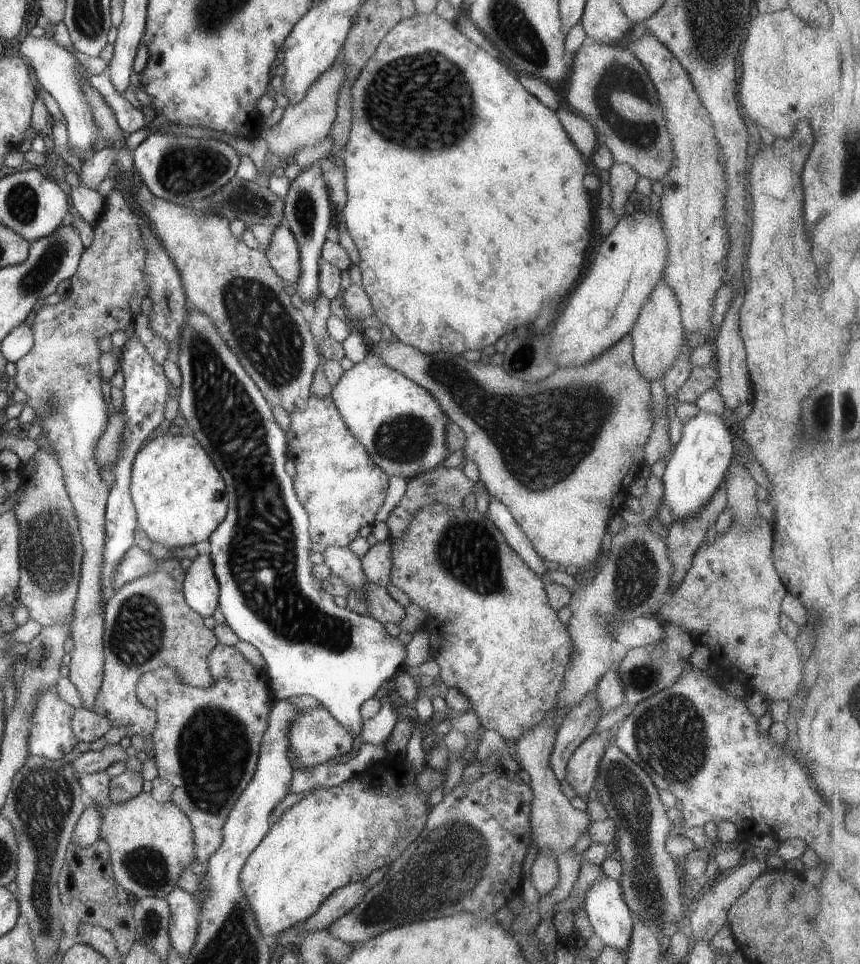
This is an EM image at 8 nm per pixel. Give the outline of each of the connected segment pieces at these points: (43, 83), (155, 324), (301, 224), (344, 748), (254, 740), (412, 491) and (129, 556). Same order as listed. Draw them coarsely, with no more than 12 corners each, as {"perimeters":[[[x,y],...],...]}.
{"perimeters":[[[48,33],[27,35],[17,56],[59,105],[68,142],[92,157],[98,128],[81,90],[91,76]],[[138,214],[149,328],[178,350],[187,310],[173,261]],[[317,161],[289,182],[283,223],[295,237],[303,301],[321,295],[318,266],[336,216]],[[323,706],[296,710],[290,752],[302,768],[350,752],[353,739]],[[231,645],[211,682],[162,666],[135,697],[156,716],[152,758],[205,864],[256,769],[266,675]],[[441,464],[405,480],[385,518],[390,540],[431,503],[461,508],[473,482]],[[131,545],[110,580],[122,584],[154,571],[159,561]]]}

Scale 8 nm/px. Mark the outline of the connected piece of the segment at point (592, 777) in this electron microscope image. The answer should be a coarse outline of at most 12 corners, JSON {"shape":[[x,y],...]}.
{"shape":[[613,730],[590,733],[575,748],[564,779],[579,797],[596,780]]}

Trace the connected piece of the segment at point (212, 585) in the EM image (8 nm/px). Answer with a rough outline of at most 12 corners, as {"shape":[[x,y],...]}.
{"shape":[[208,553],[197,555],[185,571],[187,606],[211,616],[218,584]]}

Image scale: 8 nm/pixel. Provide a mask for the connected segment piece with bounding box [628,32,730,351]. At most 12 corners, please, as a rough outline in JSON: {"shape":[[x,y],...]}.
{"shape":[[628,46],[673,147],[659,180],[662,281],[692,351],[726,282],[724,160],[687,71]]}

